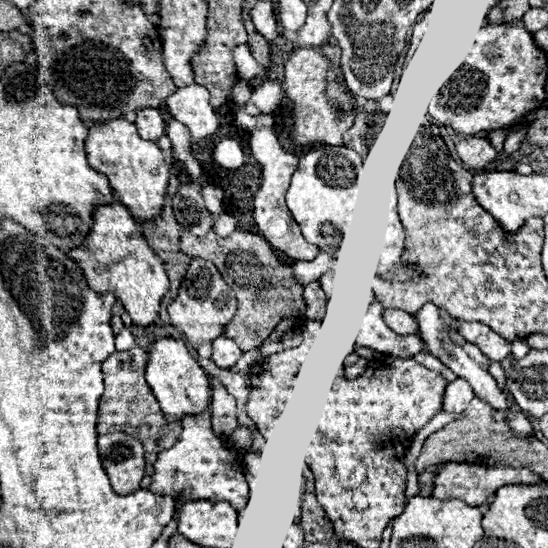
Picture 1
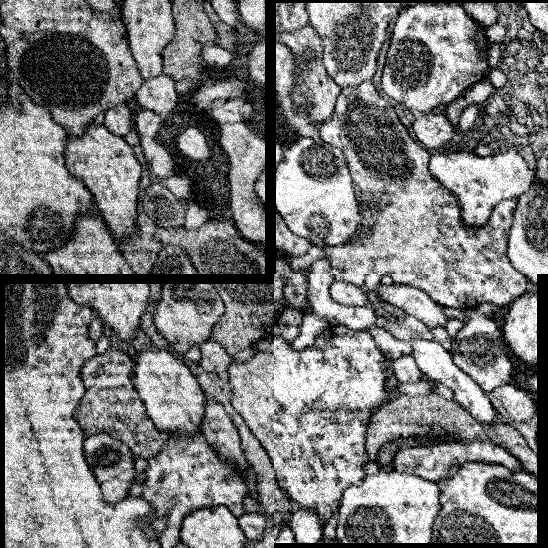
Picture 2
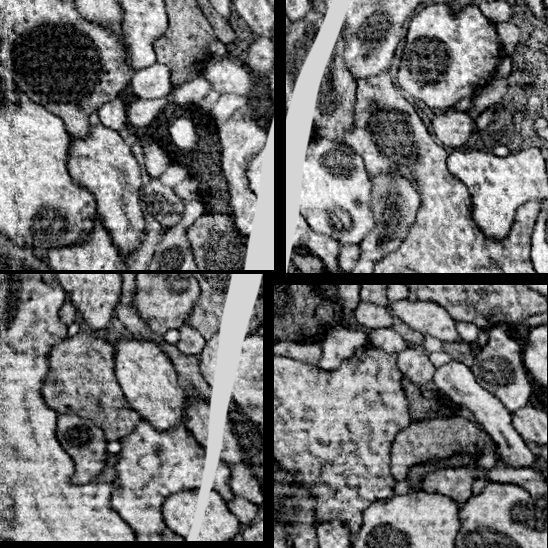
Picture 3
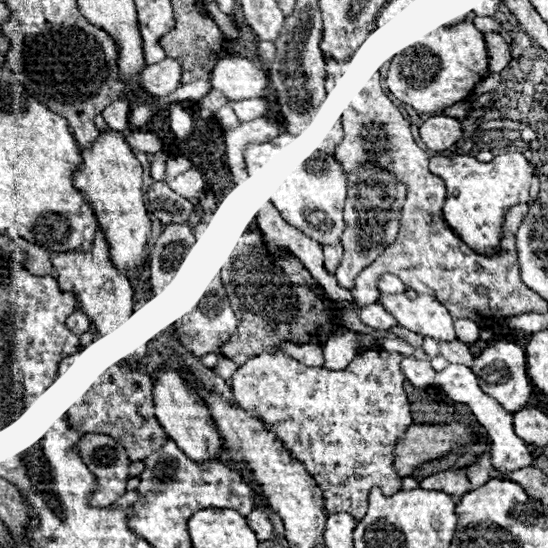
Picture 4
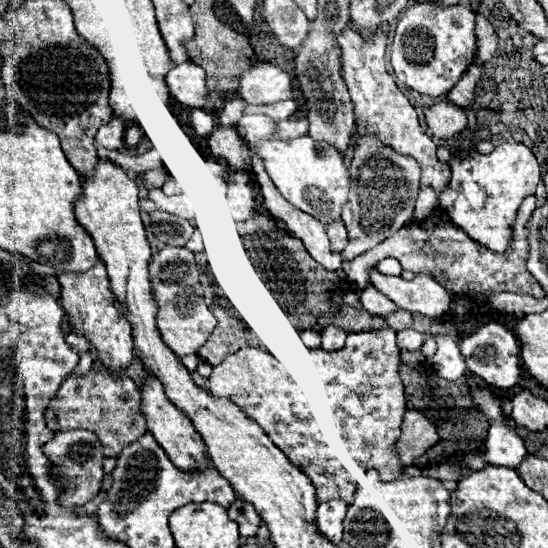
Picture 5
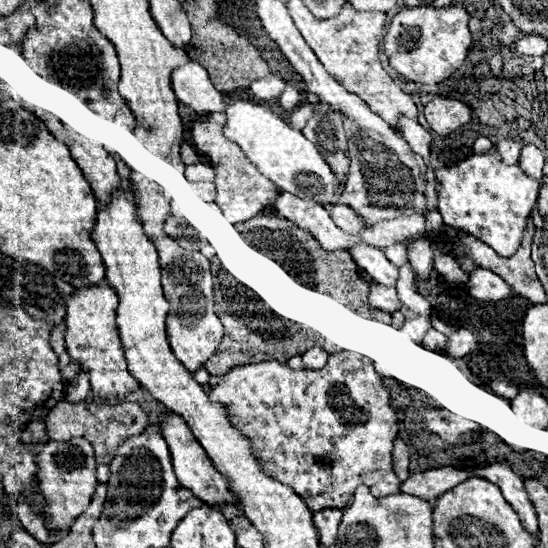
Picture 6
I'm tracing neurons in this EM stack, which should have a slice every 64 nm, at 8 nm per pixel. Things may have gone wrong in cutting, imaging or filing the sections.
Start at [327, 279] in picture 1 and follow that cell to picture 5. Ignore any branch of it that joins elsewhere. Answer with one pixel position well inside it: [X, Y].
[338, 236]

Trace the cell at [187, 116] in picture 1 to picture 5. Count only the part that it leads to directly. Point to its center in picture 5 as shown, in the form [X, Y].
[187, 83]

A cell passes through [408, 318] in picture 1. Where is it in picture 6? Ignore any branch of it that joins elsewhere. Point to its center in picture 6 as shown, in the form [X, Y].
[385, 298]

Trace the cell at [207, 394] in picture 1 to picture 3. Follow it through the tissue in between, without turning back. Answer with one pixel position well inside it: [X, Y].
[151, 384]

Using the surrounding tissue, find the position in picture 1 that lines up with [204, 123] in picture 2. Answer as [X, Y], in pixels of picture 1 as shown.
[237, 133]

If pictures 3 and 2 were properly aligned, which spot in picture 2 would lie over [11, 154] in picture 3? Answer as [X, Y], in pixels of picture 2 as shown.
[11, 160]

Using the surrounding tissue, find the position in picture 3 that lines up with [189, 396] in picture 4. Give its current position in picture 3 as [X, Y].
[160, 376]

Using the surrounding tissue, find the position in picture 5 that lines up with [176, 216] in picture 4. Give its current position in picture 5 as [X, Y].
[174, 236]

